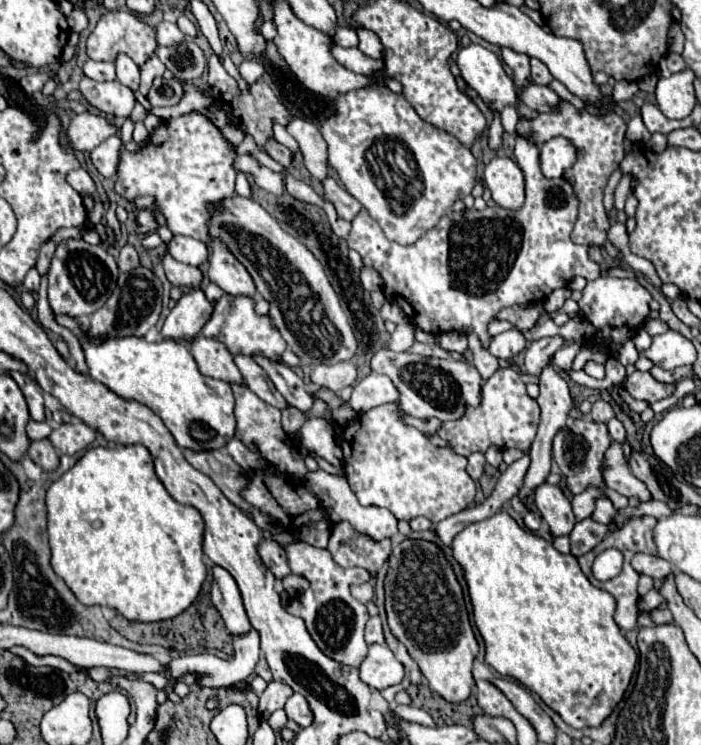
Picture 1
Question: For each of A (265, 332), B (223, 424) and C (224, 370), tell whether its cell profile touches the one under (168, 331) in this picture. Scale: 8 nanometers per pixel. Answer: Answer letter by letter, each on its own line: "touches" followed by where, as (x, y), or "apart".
A: touches (207, 319)
B: touches (176, 339)
C: touches (192, 337)

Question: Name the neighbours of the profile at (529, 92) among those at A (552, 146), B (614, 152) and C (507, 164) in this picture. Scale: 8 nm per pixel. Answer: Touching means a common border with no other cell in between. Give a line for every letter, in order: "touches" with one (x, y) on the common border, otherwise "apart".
A: apart
B: touches (547, 111)
C: apart

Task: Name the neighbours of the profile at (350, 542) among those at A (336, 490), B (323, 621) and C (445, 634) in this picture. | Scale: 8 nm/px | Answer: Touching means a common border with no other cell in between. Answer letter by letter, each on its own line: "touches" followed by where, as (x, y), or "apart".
A: touches (363, 534)
B: touches (345, 566)
C: touches (391, 550)

